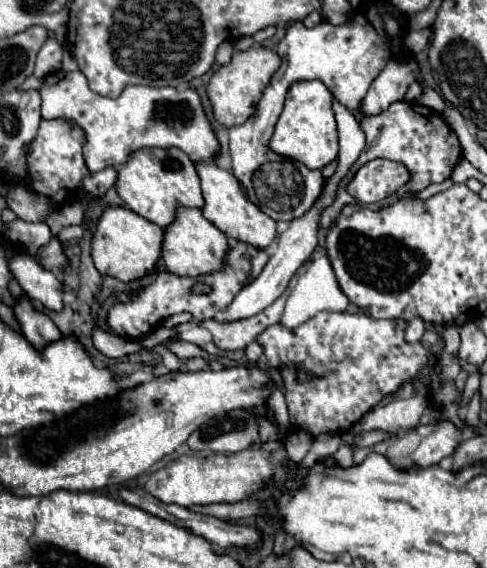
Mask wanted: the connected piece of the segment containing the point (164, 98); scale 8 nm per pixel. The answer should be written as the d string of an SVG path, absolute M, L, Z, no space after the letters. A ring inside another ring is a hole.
M55 72L47 76L43 86L39 88L41 94L41 116L45 120L63 118L77 124L85 134L83 144L83 158L89 172L99 172L109 166L119 168L125 164L129 154L137 148L181 148L189 154L193 162L199 160L215 160L219 152L217 136L211 124L205 118L201 100L195 90L185 90L183 94L175 88L151 88L151 86L127 86L119 98L105 98L93 92L87 84L83 72ZM179 106L189 108L185 114L175 114ZM157 108L165 112L171 110L171 116L157 118Z

